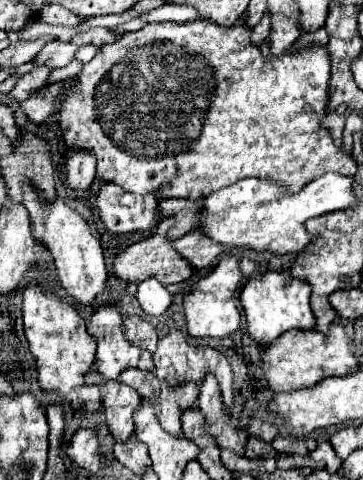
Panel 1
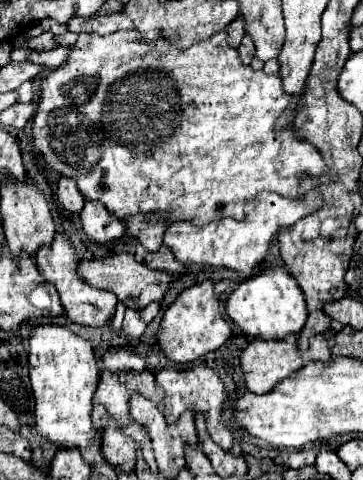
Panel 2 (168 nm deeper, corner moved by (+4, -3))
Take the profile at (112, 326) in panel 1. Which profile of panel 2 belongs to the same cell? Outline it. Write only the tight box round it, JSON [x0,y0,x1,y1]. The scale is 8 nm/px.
[94,371,164,425]

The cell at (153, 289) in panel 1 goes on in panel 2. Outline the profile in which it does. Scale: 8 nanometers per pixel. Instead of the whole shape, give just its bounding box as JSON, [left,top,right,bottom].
[122,309,146,345]

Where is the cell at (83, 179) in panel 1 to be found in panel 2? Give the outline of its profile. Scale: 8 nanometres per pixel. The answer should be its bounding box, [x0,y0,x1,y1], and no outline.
[58,177,84,213]

